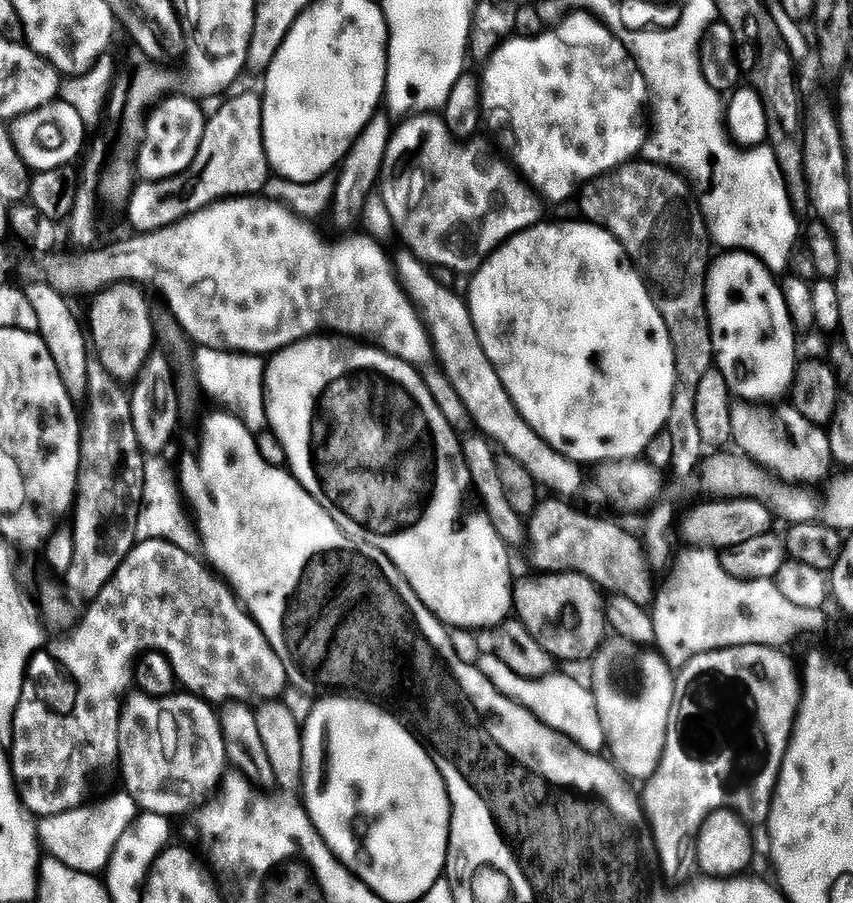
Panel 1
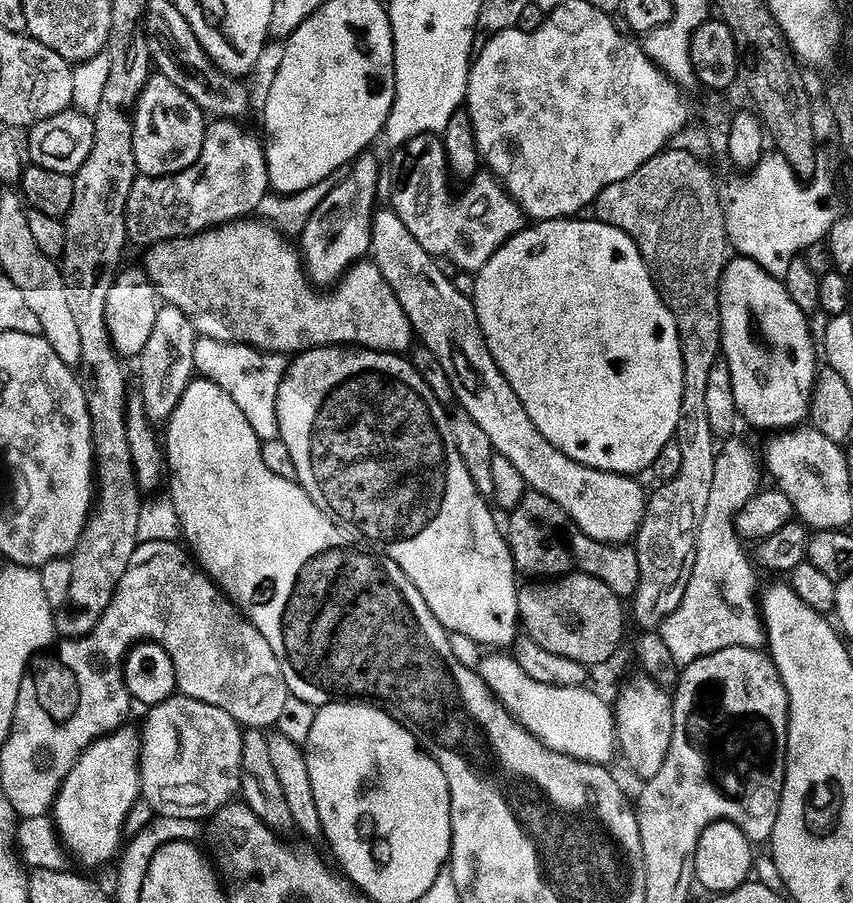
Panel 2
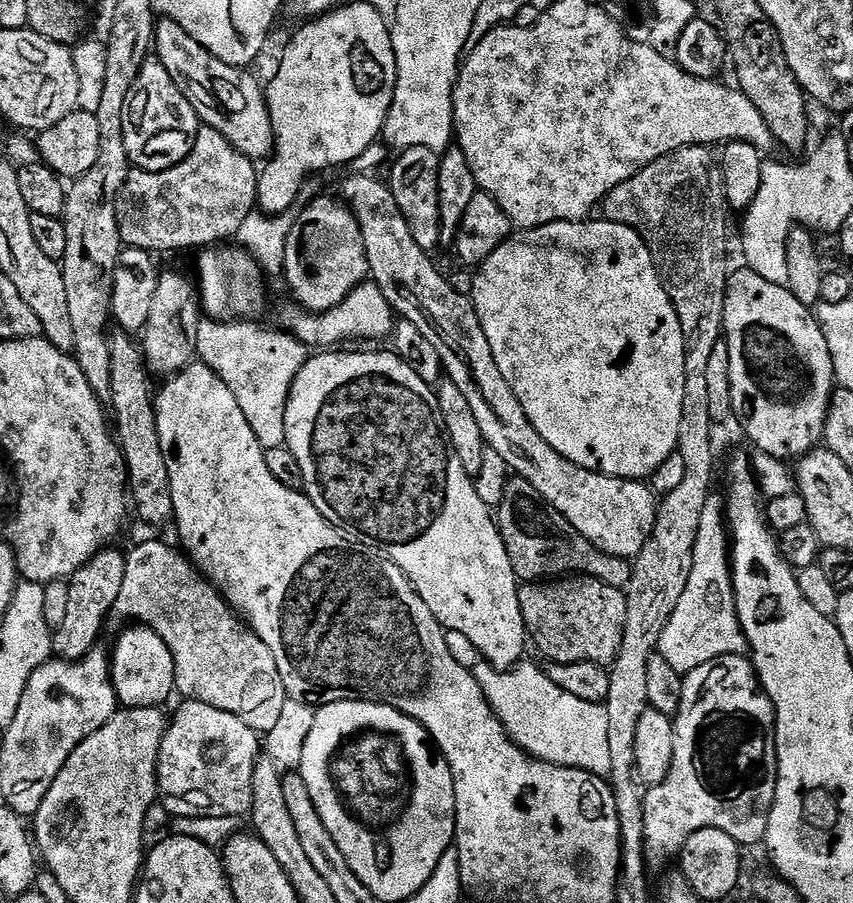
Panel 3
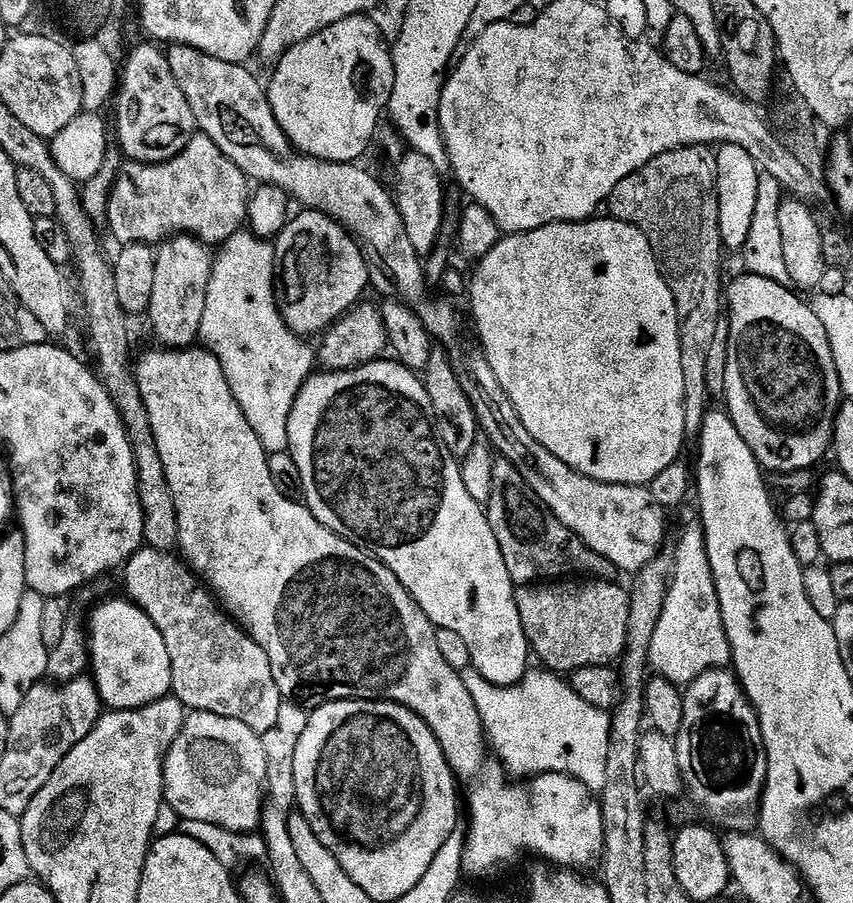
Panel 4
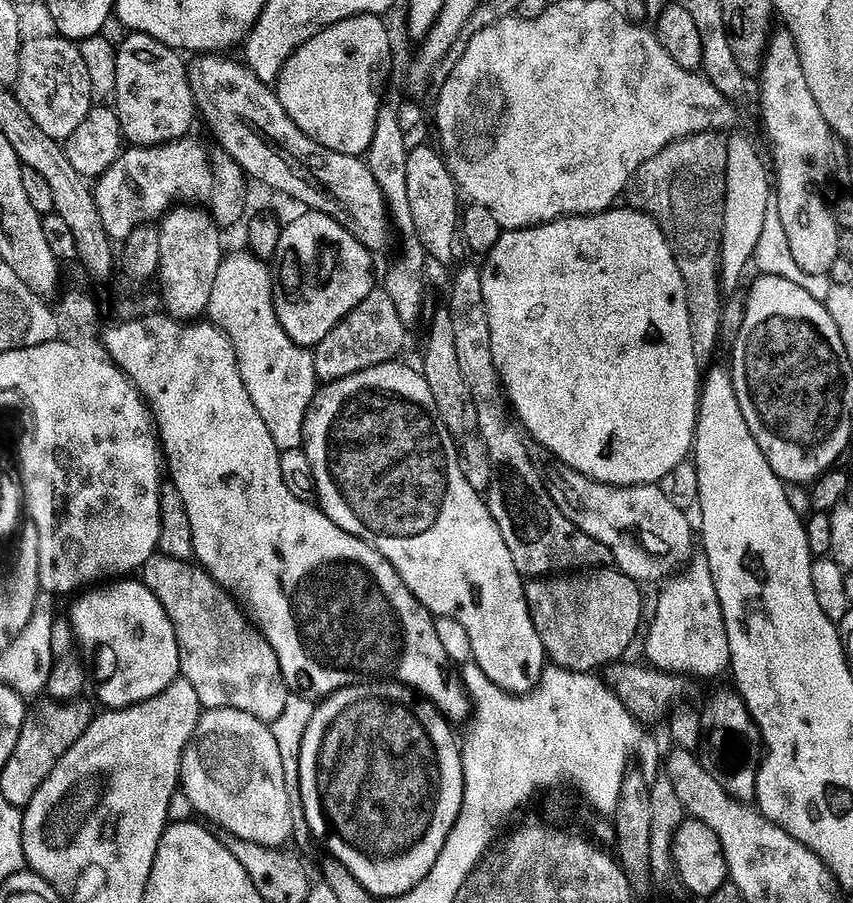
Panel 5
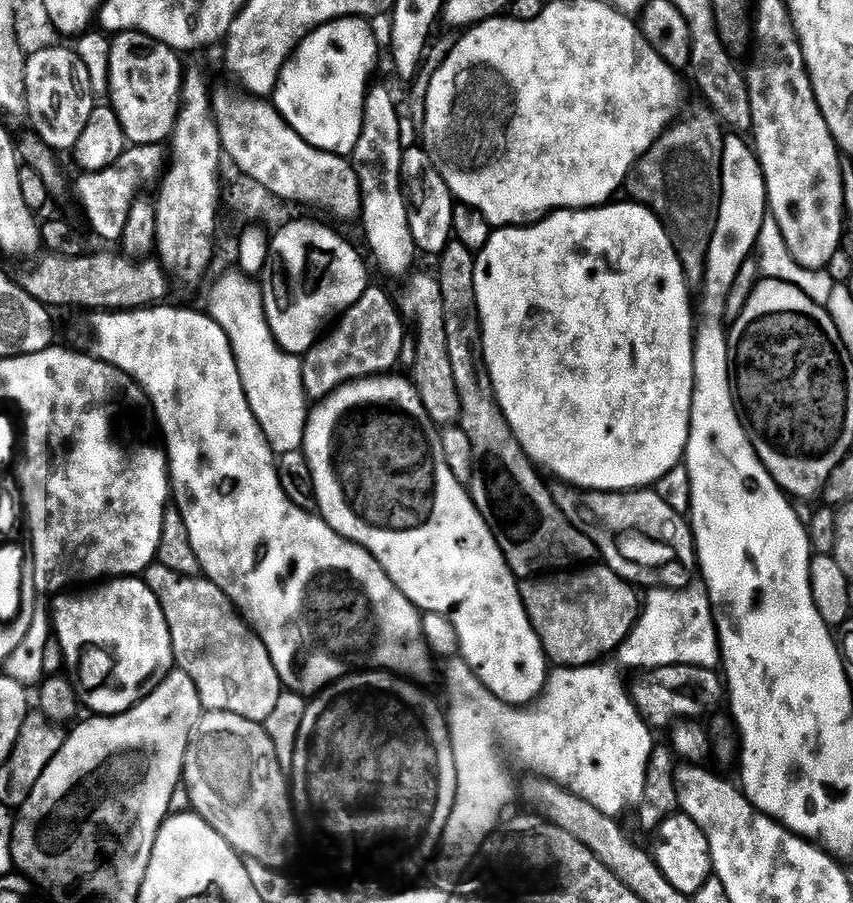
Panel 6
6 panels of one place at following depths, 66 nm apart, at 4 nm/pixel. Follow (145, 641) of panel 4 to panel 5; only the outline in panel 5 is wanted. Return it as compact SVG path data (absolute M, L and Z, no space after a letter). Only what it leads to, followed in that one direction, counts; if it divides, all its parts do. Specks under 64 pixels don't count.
M136 578L108 582L85 591L79 597L81 600L73 606L70 615L72 629L75 632L75 643L80 652L84 651L92 659L90 676L93 681L96 679L96 696L108 710L133 708L135 704L146 702L162 694L162 690L170 687L181 675L180 644L176 641L172 619L160 605L158 597L139 579L132 579Z

